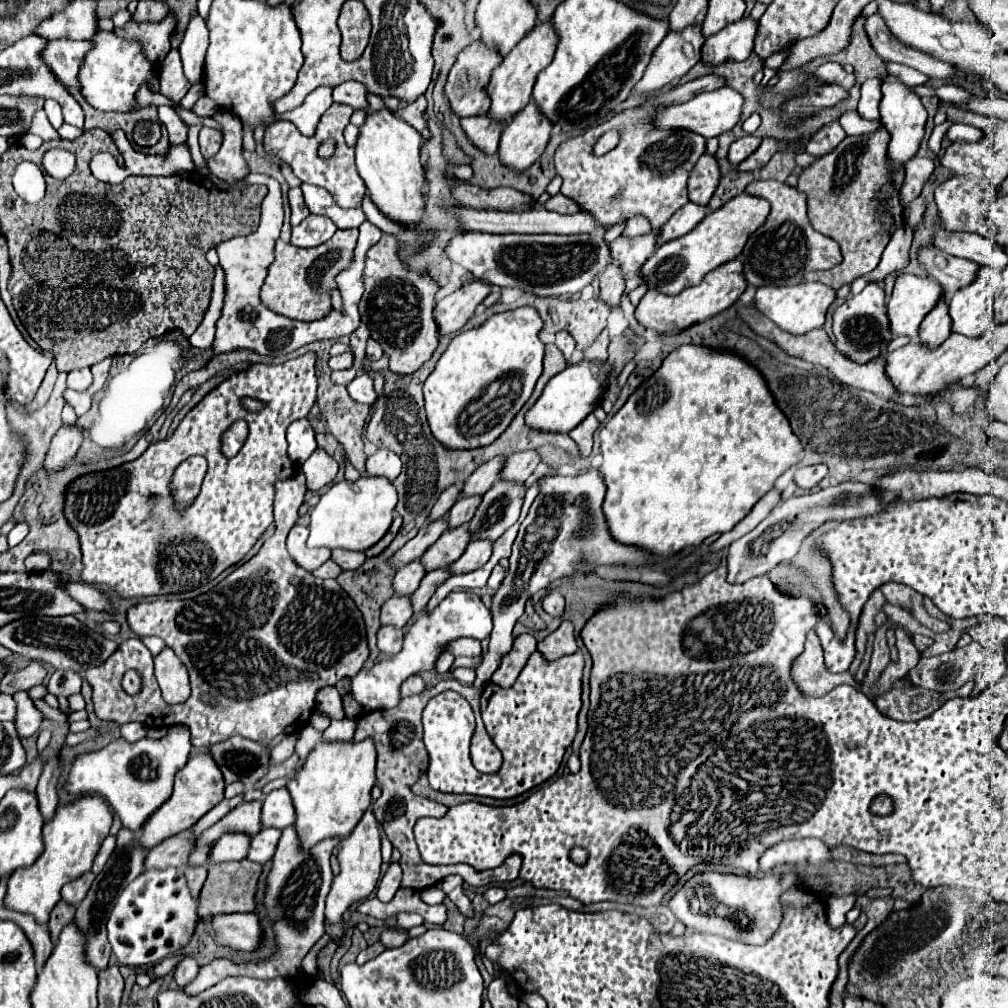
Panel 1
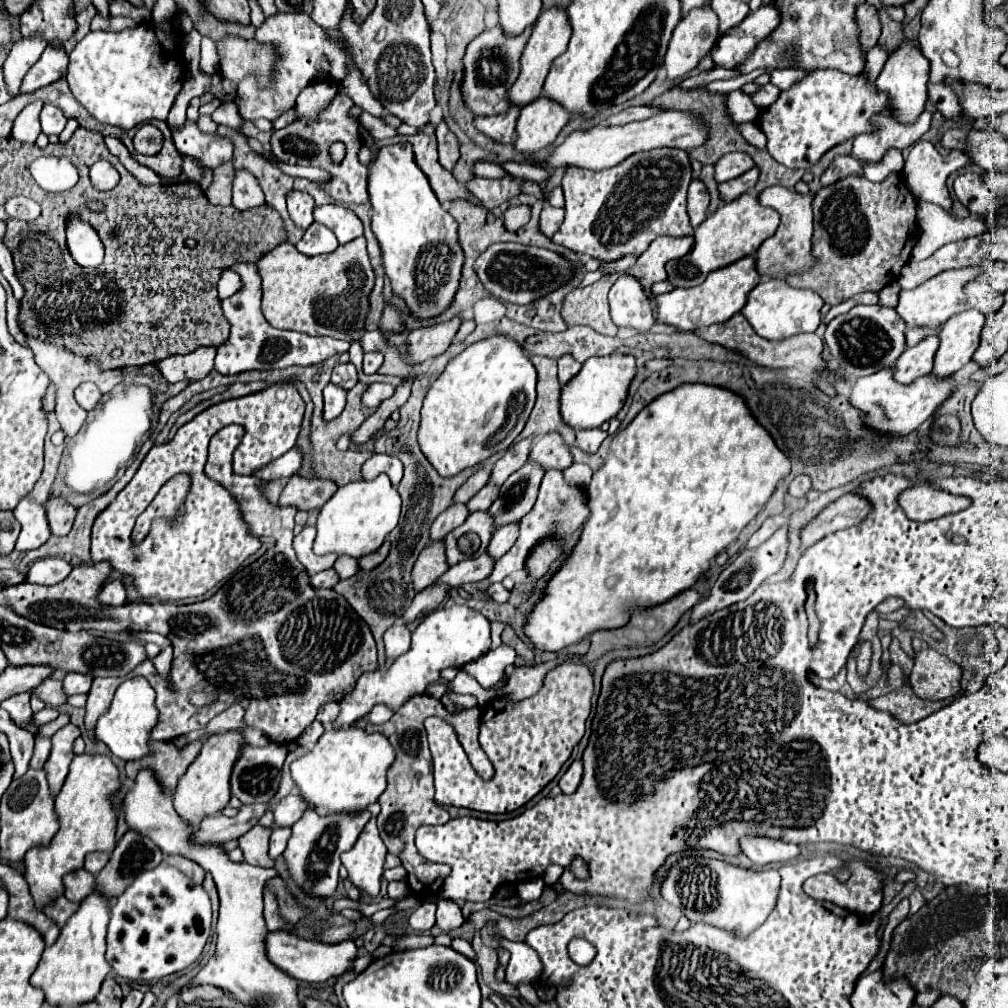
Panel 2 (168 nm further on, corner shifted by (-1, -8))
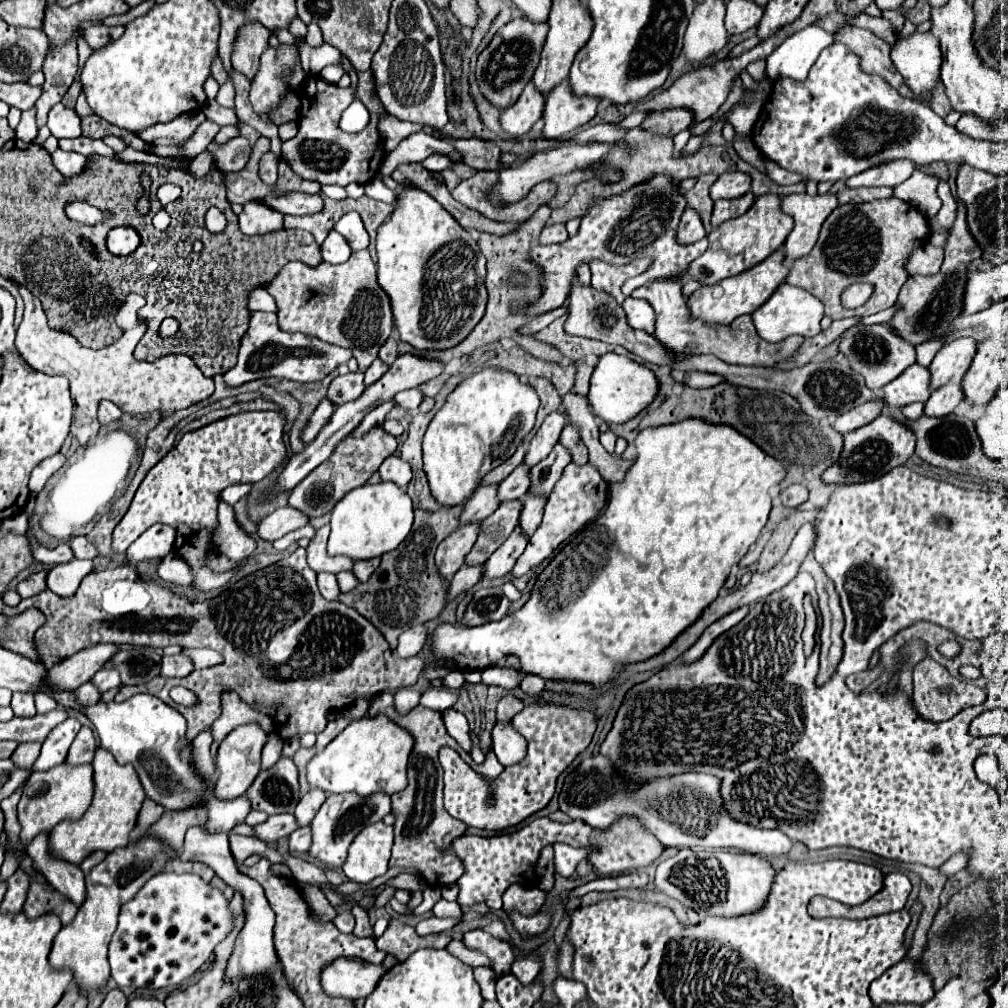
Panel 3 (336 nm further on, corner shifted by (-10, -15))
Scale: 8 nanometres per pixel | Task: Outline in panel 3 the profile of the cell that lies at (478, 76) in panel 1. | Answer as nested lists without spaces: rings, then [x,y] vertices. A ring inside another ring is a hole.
[[[525,16],[515,18],[511,22],[507,22],[489,42],[489,46],[479,54],[477,60],[477,84],[483,92],[483,96],[499,110],[509,108],[511,104],[515,104],[515,100],[519,98],[519,92],[525,88],[525,84],[533,78],[535,68],[539,66],[539,54],[545,42],[545,36],[549,32],[549,24],[535,24],[531,20],[527,20]]]

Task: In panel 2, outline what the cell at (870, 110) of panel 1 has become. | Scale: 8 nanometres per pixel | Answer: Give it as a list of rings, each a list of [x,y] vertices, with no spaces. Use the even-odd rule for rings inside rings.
[[[924,111],[914,125],[902,125],[886,113],[876,113],[870,121],[872,131],[862,133],[854,139],[852,157],[860,161],[878,161],[890,147],[902,151],[904,147],[918,141],[928,131],[930,123],[932,123],[930,111]]]

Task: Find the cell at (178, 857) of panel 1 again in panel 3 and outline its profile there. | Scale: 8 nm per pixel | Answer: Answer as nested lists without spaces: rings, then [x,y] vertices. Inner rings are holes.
[[[277,814],[277,816],[269,816],[267,822],[255,826],[257,836],[265,842],[275,842],[279,838],[287,838],[291,832],[295,832],[299,828],[297,820],[293,814]]]

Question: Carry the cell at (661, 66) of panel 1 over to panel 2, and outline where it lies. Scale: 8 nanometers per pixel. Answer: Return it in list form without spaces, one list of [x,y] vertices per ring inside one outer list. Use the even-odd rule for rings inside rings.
[[[694,9],[676,25],[666,57],[664,69],[668,79],[680,79],[688,75],[702,57],[710,53],[718,41],[718,17],[708,9]]]

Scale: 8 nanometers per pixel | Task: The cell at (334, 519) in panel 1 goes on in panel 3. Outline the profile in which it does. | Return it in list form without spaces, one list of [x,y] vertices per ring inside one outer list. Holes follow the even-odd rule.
[[[391,482],[365,484],[361,488],[351,490],[341,502],[335,506],[331,514],[331,534],[327,552],[331,556],[343,554],[353,560],[369,560],[383,556],[385,552],[395,550],[405,536],[409,534],[413,524],[413,506],[411,498]]]

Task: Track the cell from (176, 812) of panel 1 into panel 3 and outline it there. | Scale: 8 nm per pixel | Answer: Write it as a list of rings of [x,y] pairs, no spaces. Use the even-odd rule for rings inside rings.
[[[257,722],[243,724],[227,734],[227,738],[221,742],[219,754],[217,754],[219,780],[215,784],[215,796],[219,796],[221,800],[233,800],[247,792],[247,788],[251,786],[251,782],[255,780],[255,776],[261,770],[261,750],[267,742],[267,736],[269,734]]]

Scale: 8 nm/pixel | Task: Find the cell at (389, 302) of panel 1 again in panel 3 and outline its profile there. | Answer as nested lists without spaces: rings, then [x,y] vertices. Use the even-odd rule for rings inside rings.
[[[381,426],[371,428],[369,432],[365,432],[359,438],[349,436],[347,440],[343,440],[335,452],[331,454],[331,458],[323,464],[319,464],[303,482],[299,482],[293,492],[289,494],[289,502],[287,506],[301,510],[303,514],[307,514],[307,518],[317,518],[323,516],[327,512],[333,510],[333,506],[351,490],[363,486],[381,466],[381,462],[391,456],[397,450],[397,440],[393,436],[389,436],[387,432],[383,432]]]

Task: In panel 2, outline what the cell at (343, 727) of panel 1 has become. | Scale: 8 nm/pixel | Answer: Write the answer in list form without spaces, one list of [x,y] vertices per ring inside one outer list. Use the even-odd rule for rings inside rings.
[[[376,705],[366,717],[358,719],[356,723],[374,723],[374,725],[380,725],[380,723],[386,723],[394,713],[390,709],[386,709],[386,705]]]

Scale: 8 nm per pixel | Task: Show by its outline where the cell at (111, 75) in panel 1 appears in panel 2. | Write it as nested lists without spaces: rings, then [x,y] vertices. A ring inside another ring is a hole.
[[[140,23],[120,33],[90,31],[72,49],[66,79],[76,101],[94,119],[120,129],[132,129],[150,119],[166,119],[184,83],[184,59],[178,41],[168,39],[156,23]]]

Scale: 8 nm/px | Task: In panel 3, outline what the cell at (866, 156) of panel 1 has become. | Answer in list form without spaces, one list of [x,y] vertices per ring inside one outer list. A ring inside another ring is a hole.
[[[899,198],[839,206],[823,222],[819,240],[813,250],[793,262],[793,268],[785,282],[805,288],[817,296],[825,306],[825,316],[833,320],[881,312],[895,304],[897,294],[907,280],[903,264],[913,254],[913,250],[925,242],[927,234],[929,228],[925,216]],[[855,282],[871,282],[875,286],[875,292],[865,306],[857,310],[843,310],[839,296],[847,286]]]

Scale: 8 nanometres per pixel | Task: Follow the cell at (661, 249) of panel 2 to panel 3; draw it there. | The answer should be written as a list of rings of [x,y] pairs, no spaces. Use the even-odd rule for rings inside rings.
[[[673,280],[671,284],[649,284],[643,288],[637,288],[633,294],[633,298],[643,298],[647,300],[655,314],[657,314],[657,324],[655,324],[655,338],[675,356],[675,358],[687,358],[687,356],[695,356],[695,354],[713,354],[719,360],[727,362],[727,364],[741,364],[741,366],[773,366],[779,360],[785,360],[787,356],[791,356],[791,352],[795,352],[795,348],[799,348],[799,344],[803,342],[801,336],[789,336],[787,340],[781,342],[765,342],[755,326],[749,314],[735,318],[731,324],[705,324],[699,318],[693,318],[685,298],[681,296],[681,280]]]

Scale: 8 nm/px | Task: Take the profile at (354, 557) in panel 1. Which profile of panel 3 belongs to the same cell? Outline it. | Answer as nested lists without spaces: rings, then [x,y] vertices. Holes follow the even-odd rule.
[[[339,572],[337,574],[337,584],[339,584],[341,592],[351,592],[359,584],[359,580],[355,580],[355,576],[351,572]]]

